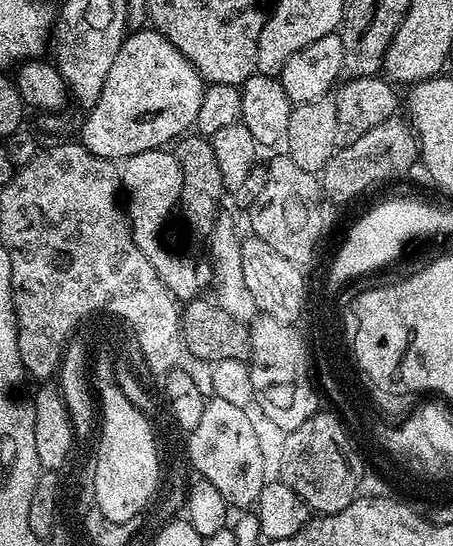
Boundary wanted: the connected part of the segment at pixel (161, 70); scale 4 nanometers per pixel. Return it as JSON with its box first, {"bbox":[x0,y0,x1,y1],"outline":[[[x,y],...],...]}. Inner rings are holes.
{"bbox":[78,26,206,162],"outline":[[[144,26],[125,35],[104,87],[116,88],[116,104],[101,102],[89,111],[92,113],[80,128],[78,143],[98,158],[123,162],[134,154],[171,145],[185,135],[196,123],[206,85],[176,46],[155,28]]]}

